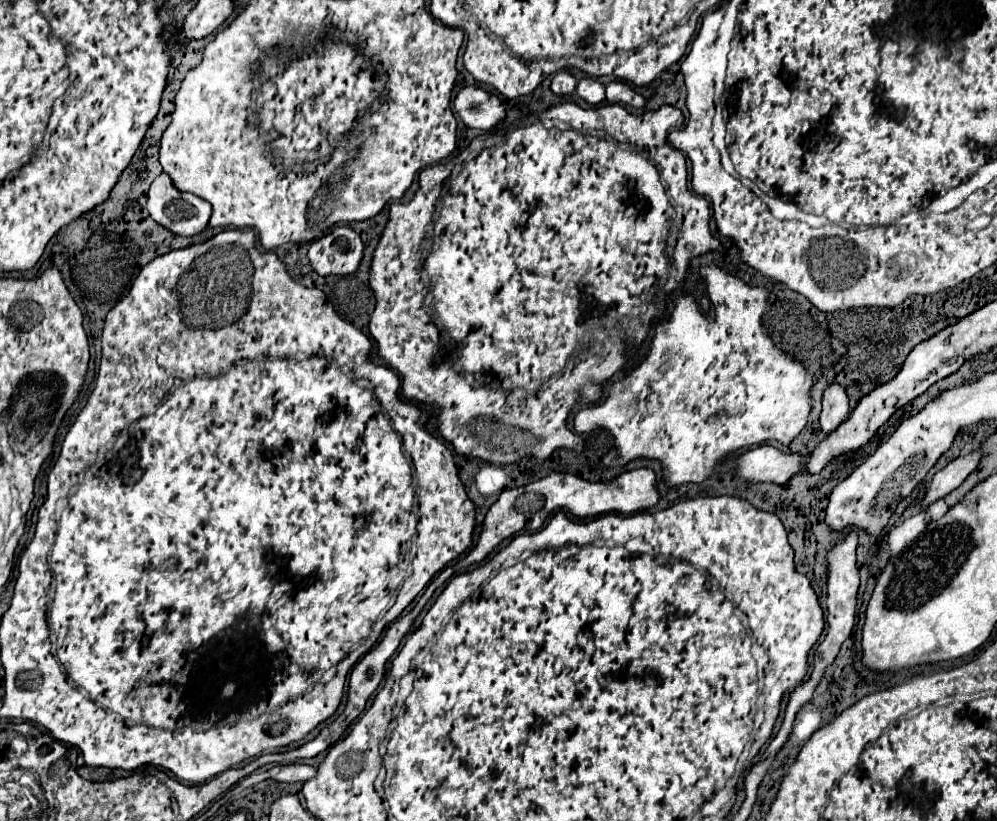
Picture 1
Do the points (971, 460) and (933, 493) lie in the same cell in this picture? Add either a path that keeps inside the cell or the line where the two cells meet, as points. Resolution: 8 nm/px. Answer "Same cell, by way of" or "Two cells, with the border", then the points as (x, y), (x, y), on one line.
Same cell, by way of (950, 475)

